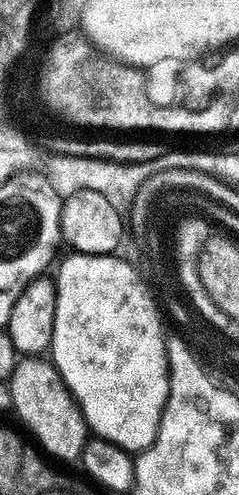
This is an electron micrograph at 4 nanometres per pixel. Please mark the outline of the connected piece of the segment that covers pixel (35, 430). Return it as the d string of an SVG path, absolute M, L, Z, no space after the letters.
M28 355L23 360L24 413L18 418L19 424L25 425L36 436L35 444L49 458L57 457L60 461L79 462L84 445L90 440L90 430L80 413L79 405L51 360L40 355Z

